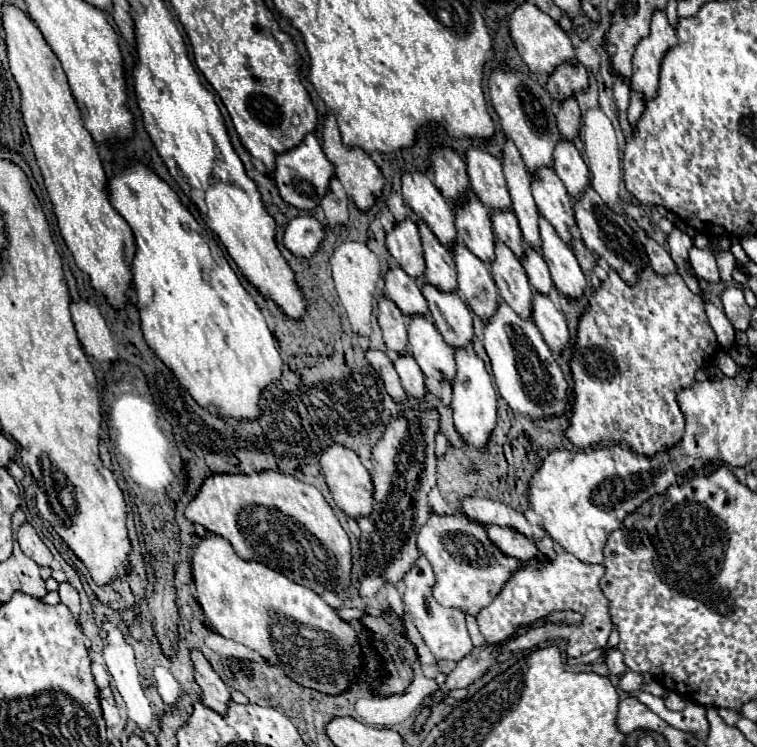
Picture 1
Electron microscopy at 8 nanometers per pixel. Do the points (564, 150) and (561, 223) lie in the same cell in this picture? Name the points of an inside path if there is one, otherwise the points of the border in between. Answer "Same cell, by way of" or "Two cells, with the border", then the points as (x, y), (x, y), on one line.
Two cells, with the border (553, 167), (556, 171), (556, 174), (558, 174), (558, 178), (562, 180), (564, 186), (566, 187), (566, 190), (569, 192), (569, 197), (572, 198)

